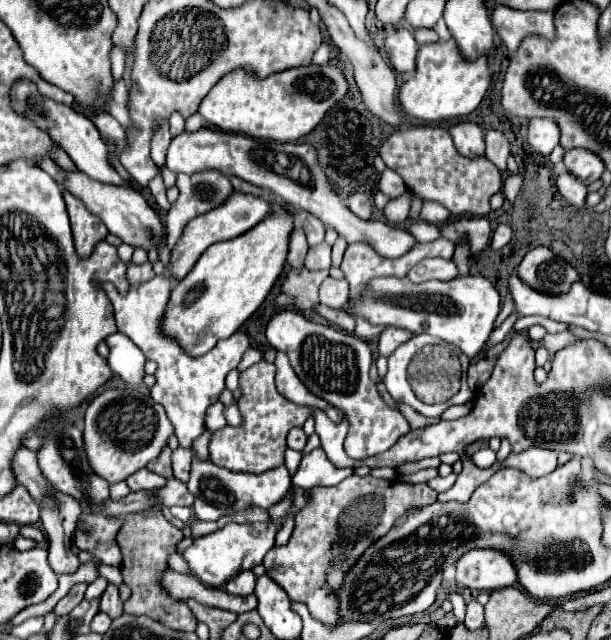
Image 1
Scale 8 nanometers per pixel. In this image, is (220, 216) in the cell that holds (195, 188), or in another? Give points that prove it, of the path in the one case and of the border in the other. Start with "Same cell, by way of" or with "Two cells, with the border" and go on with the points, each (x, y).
Two cells, with the border (183, 234), (187, 223), (191, 219), (204, 215), (207, 211), (212, 211), (215, 207), (222, 205), (223, 201), (226, 201), (227, 197), (234, 190)

